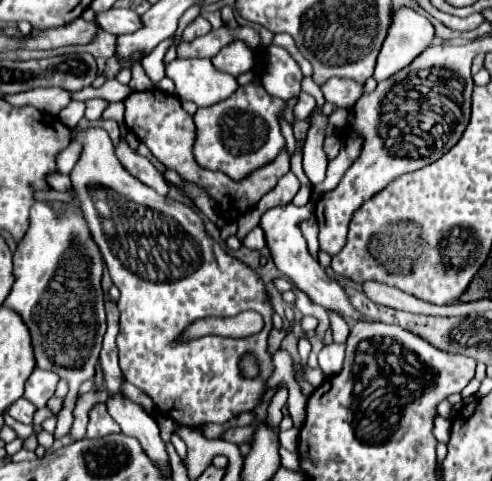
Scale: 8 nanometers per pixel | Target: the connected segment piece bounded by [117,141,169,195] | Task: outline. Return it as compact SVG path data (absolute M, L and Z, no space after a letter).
M121 141L119 147L117 147L117 159L123 163L123 167L133 177L137 177L147 187L153 187L159 195L167 195L169 193L169 185L167 185L165 177L149 163L149 159L141 157L133 149L129 149L129 145L125 141Z

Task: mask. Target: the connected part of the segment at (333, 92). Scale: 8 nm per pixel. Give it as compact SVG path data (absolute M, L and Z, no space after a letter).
M329 79L323 87L323 95L329 103L335 107L351 107L353 101L357 101L363 95L363 85L351 81L351 79Z

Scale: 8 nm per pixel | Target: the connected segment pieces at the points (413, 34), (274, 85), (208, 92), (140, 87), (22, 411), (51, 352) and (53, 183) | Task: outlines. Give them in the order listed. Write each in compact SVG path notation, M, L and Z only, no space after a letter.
M409 7L395 11L393 23L389 27L389 35L377 57L373 77L377 81L389 79L393 73L407 67L411 59L415 59L421 51L425 51L433 37L435 37L435 29L429 23L429 19L417 15Z
M271 45L267 49L267 65L261 77L263 87L271 95L289 101L299 97L301 81L303 81L303 73L297 61L283 47Z
M173 59L165 63L165 75L175 83L179 101L193 101L197 107L209 107L229 97L237 89L235 77L219 73L209 59Z
M141 61L133 63L133 65L131 65L131 71L133 71L133 77L131 77L131 81L129 81L129 87L131 87L133 91L151 91L151 89L155 87L155 85L151 83L151 79L147 77L145 69L141 67Z
M19 399L19 401L15 401L9 409L7 409L7 413L15 419L15 421L19 421L19 423L25 423L25 425L33 425L33 413L37 411L37 407L33 405L33 403L29 403L27 399Z
M35 203L29 211L29 229L25 237L17 243L13 255L13 273L17 281L3 305L21 313L25 325L29 327L37 367L55 371L61 379L69 383L69 393L77 395L79 385L87 379L93 379L95 375L95 363L99 359L103 335L107 329L105 297L101 289L103 255L87 229L83 211L79 207L71 209L67 203L63 203L61 213L55 213L47 203Z
M59 171L51 173L51 175L47 177L47 181L49 181L49 187L53 187L55 191L67 191L67 189L71 187L69 175L63 175L63 173L59 173Z

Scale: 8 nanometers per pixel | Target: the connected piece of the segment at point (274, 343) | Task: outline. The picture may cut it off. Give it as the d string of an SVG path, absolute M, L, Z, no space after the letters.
M273 327L273 329L271 329L268 339L268 351L271 355L273 355L281 347L282 340L288 332L289 331L285 328L278 330Z

